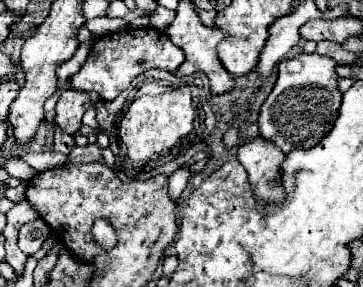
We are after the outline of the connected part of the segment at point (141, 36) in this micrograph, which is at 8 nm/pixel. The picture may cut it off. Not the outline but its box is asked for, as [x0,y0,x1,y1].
[71,28,185,100]

